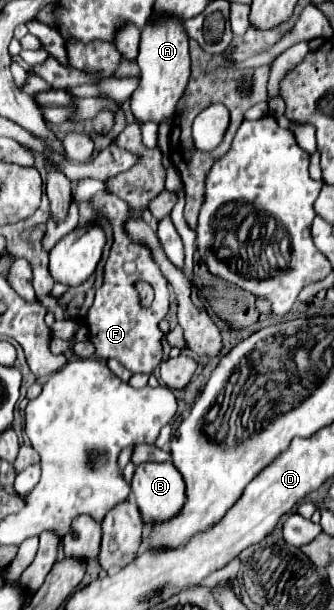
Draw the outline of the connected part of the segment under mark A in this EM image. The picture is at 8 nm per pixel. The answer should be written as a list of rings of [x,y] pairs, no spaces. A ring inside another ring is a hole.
[[[162,19],[148,23],[142,29],[140,37],[140,53],[136,57],[140,67],[140,85],[130,97],[130,109],[134,117],[140,123],[162,123],[168,119],[174,119],[178,101],[182,93],[186,91],[186,85],[190,81],[190,53],[188,53],[188,37],[184,33],[182,21],[174,19]]]

